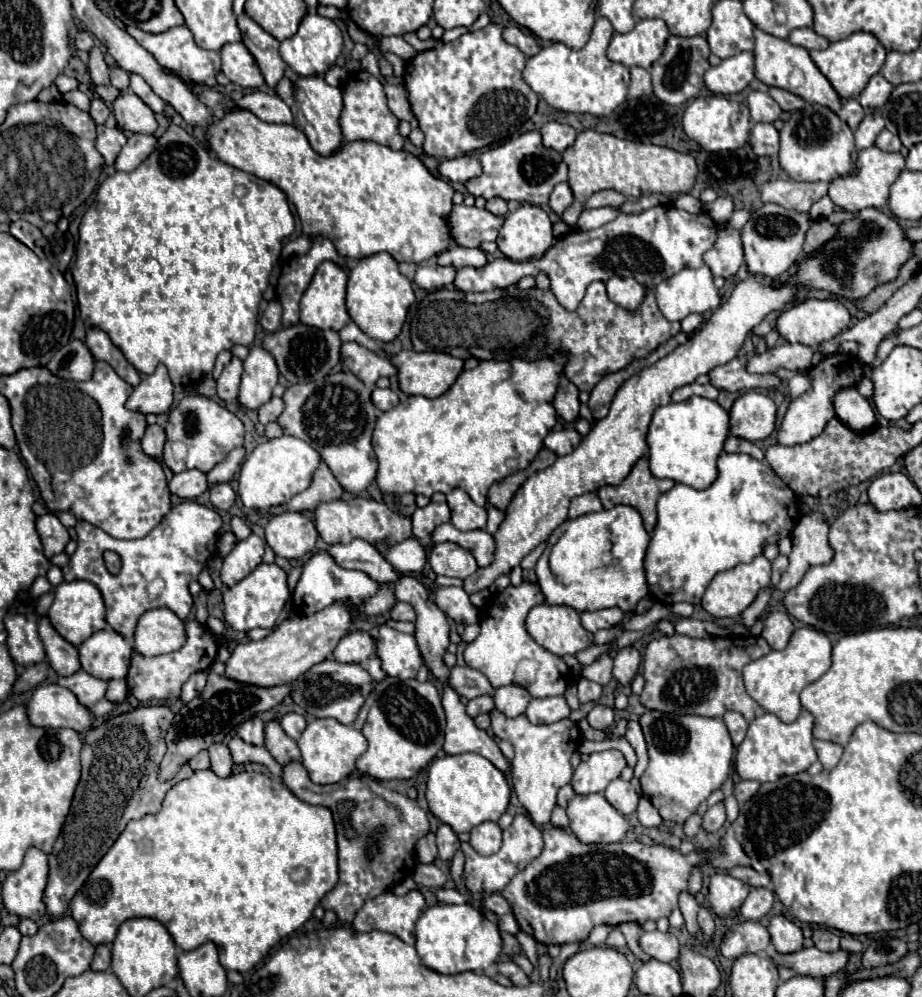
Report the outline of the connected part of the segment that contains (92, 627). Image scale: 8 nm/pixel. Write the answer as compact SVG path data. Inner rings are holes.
M70 581L70 583L60 583L54 587L54 603L48 611L48 619L52 627L72 645L80 647L92 633L98 633L106 627L104 619L104 601L96 585L90 581Z

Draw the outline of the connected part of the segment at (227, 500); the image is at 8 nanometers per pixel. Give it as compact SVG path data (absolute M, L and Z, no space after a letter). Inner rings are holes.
M220 483L210 489L210 501L218 511L228 511L236 503L236 493L228 483Z

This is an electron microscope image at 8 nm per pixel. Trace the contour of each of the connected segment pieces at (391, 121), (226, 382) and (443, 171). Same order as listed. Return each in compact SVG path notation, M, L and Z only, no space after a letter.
M356 71L350 73L346 83L342 85L342 97L344 97L344 109L340 113L340 129L346 141L356 141L356 139L370 139L376 143L382 143L394 151L400 151L404 145L404 137L398 131L398 117L388 109L386 103L386 93L382 83L366 73L366 71Z
M232 357L232 361L224 367L222 375L218 377L218 397L228 403L236 403L238 397L238 385L242 377L242 361L238 357Z
M468 153L456 159L444 159L438 163L438 171L448 181L460 181L466 183L472 177L478 177L482 173L482 165L476 153Z

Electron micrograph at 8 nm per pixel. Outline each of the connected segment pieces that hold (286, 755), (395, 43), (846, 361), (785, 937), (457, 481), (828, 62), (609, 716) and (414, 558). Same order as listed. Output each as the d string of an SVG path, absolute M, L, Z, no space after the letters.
M272 719L266 723L264 735L266 735L266 749L272 753L272 757L280 765L300 759L300 749L296 745L296 741L284 733L278 719Z
M394 35L392 37L382 37L380 47L382 47L382 51L392 51L392 53L396 53L398 57L402 57L406 61L410 61L416 55L416 51L410 43L406 43L402 37L394 37Z
M832 353L826 355L818 365L808 369L808 379L810 379L810 389L806 389L800 397L792 399L788 405L788 411L784 415L784 421L778 429L778 443L780 445L796 445L796 443L806 443L812 437L818 437L826 423L836 417L836 409L834 409L834 395L840 389L846 387L856 387L862 377L864 377L864 365L860 363L860 359L856 355L850 353Z
M776 915L770 919L768 925L768 933L772 937L772 945L778 953L794 953L798 949L802 949L802 931L800 927L796 927L790 919L786 919L784 915Z
M554 353L550 359L536 359L536 361L528 361L528 359L520 359L520 357L516 357L512 361L480 361L478 367L474 367L470 371L462 371L460 377L456 379L456 383L444 395L440 395L436 399L410 395L404 403L396 405L396 409L380 413L378 421L376 421L376 435L372 437L372 447L376 449L376 459L378 459L378 475L375 478L378 487L384 493L394 493L394 495L416 493L416 495L426 495L426 497L432 497L438 491L450 493L452 489L464 489L472 497L472 501L476 501L476 505L486 507L490 485L520 471L520 469L526 469L532 463L532 459L536 457L536 453L542 449L544 437L556 425L556 411L552 409L552 401L556 397L556 389L560 385L560 379L564 377L564 361L568 361L566 353Z
M858 31L842 41L830 43L830 47L824 51L810 51L810 57L816 63L816 67L824 73L824 77L832 83L832 87L838 91L838 95L842 99L852 99L858 97L870 81L870 77L880 71L886 57L886 49L872 33Z
M594 705L588 713L588 723L594 729L608 729L614 725L614 709L606 705Z
M404 539L402 543L386 549L384 543L378 543L378 551L402 573L420 573L422 567L426 565L428 561L428 555L426 555L426 549L414 539Z

